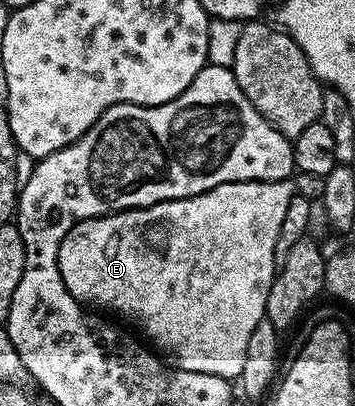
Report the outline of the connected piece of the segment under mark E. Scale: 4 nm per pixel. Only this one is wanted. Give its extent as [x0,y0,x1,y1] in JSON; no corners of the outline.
[59,180,295,380]

